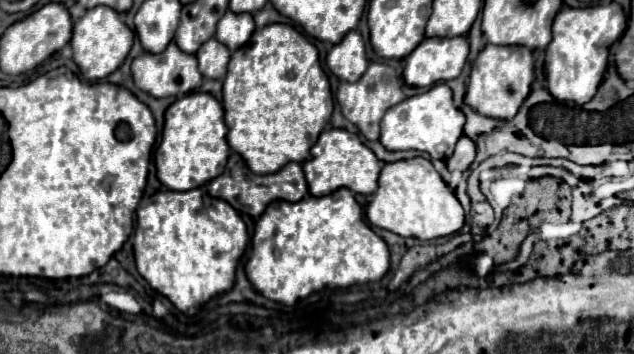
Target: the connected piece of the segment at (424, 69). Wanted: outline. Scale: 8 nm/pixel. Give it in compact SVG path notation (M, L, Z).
M466 36L424 38L406 58L404 82L426 88L440 80L452 80L462 72L468 58Z

